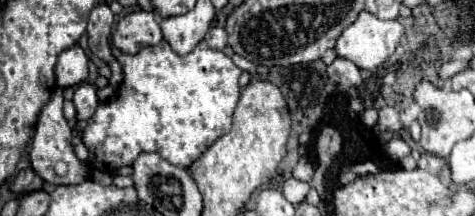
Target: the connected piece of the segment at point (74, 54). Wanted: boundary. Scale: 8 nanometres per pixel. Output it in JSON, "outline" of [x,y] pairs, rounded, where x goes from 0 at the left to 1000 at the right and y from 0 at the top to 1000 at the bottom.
{"outline":[[[158,208],[124,255],[120,310],[116,310],[116,356],[124,403],[154,403],[175,375],[183,375],[183,255],[179,236]]]}

